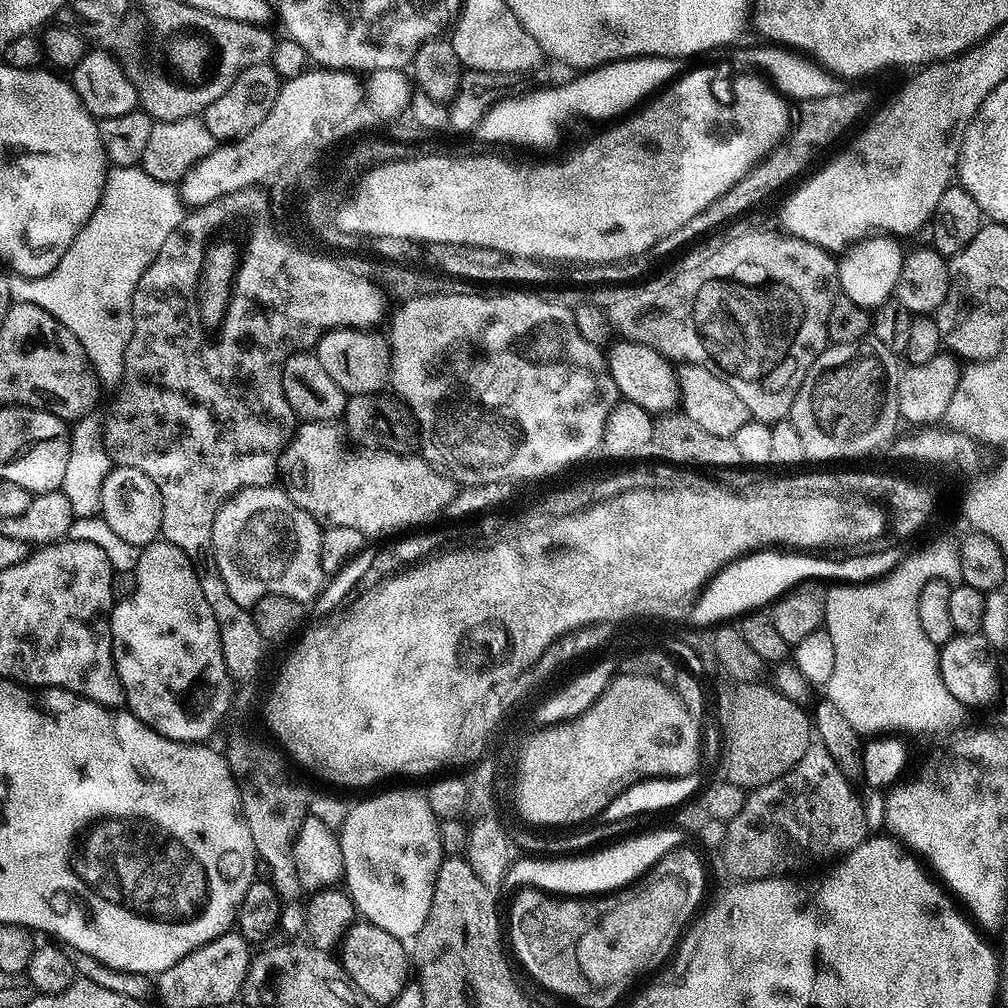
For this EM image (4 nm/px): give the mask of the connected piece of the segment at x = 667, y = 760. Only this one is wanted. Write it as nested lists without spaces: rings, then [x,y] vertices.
[[[616,676],[585,713],[565,722],[567,728],[540,736],[529,748],[520,783],[520,808],[523,808],[524,816],[532,817],[532,820],[561,820],[561,817],[567,817],[577,801],[587,805],[591,796],[606,791],[611,784],[619,785],[633,778],[693,775],[702,751],[696,746],[696,731],[689,720],[691,714],[669,685],[654,678]]]

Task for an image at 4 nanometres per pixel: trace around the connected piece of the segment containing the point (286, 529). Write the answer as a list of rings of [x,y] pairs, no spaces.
[[[283,487],[244,488],[235,492],[218,510],[212,527],[212,555],[216,568],[238,606],[251,609],[264,596],[282,594],[299,604],[311,605],[326,584],[322,570],[322,525],[288,496]]]

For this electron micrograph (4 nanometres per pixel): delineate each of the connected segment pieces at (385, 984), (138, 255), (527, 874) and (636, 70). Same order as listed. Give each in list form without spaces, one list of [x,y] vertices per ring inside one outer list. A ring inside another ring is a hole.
[[[357,922],[340,941],[338,959],[356,991],[368,997],[373,1005],[391,1006],[410,980],[410,952],[404,948],[405,941],[394,938],[394,934],[386,934],[386,930],[367,922]]]
[[[113,167],[108,173],[102,198],[90,214],[90,218],[78,230],[74,242],[70,242],[70,250],[62,254],[62,262],[50,270],[45,276],[17,276],[9,275],[9,292],[12,300],[18,304],[33,304],[42,306],[86,350],[86,358],[92,364],[96,377],[101,385],[119,385],[124,376],[124,363],[126,362],[126,346],[130,342],[132,333],[132,299],[134,290],[138,286],[138,278],[154,262],[158,250],[162,250],[162,242],[174,234],[174,230],[184,221],[186,206],[181,203],[180,195],[173,185],[158,182],[158,178],[150,178],[142,167],[117,168]]]
[[[662,828],[658,832],[640,834],[584,856],[574,856],[572,858],[524,856],[526,858],[518,858],[512,864],[500,888],[501,891],[508,892],[507,894],[515,893],[523,887],[534,887],[549,895],[558,895],[562,898],[565,896],[586,898],[591,895],[589,890],[566,890],[566,888],[556,888],[556,886],[592,886],[592,880],[616,880],[616,874],[632,874],[633,881],[637,881],[657,863],[656,859],[652,858],[646,864],[646,870],[640,868],[640,848],[667,848],[669,853],[672,853],[677,849],[677,846],[683,845],[687,841],[685,838],[685,834],[678,828]]]
[[[666,56],[613,60],[579,73],[578,78],[554,88],[525,91],[496,103],[477,128],[477,137],[490,144],[506,144],[542,150],[554,145],[560,136],[558,120],[582,116],[590,120],[614,120],[651,97],[658,89],[677,79],[684,70],[679,59]]]

